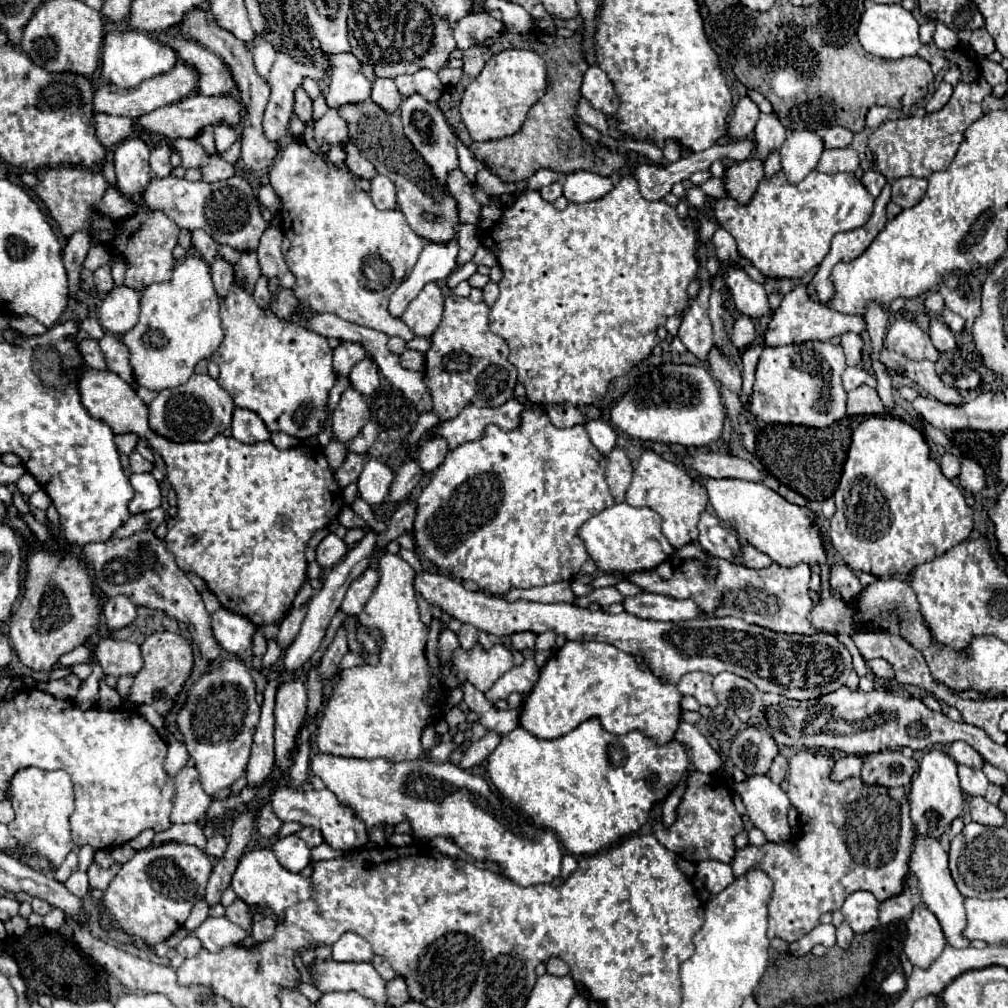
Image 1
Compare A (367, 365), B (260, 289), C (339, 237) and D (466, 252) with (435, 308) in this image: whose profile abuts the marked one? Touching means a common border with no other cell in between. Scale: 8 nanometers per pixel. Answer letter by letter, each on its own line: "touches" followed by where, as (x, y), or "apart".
A: apart
B: apart
C: touches (407, 326)
D: apart

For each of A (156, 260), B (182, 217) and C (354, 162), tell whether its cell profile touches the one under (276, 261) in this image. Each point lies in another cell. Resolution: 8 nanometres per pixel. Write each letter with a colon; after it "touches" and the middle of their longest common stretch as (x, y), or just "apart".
A: apart
B: touches (260, 239)
C: apart

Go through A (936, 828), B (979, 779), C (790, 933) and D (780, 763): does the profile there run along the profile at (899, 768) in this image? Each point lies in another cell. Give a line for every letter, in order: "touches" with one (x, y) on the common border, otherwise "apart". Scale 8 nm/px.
A: touches (913, 774)
B: apart
C: touches (882, 785)
D: apart

